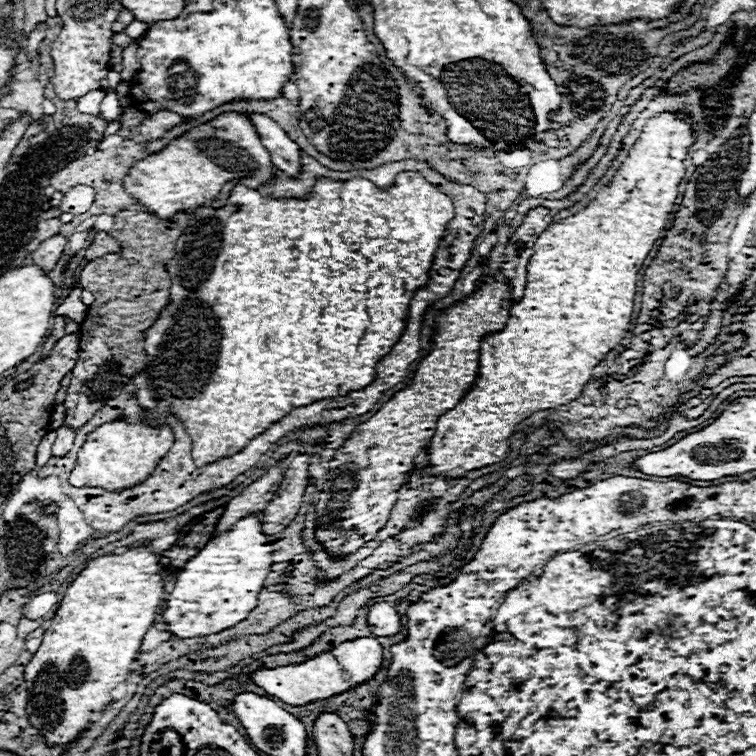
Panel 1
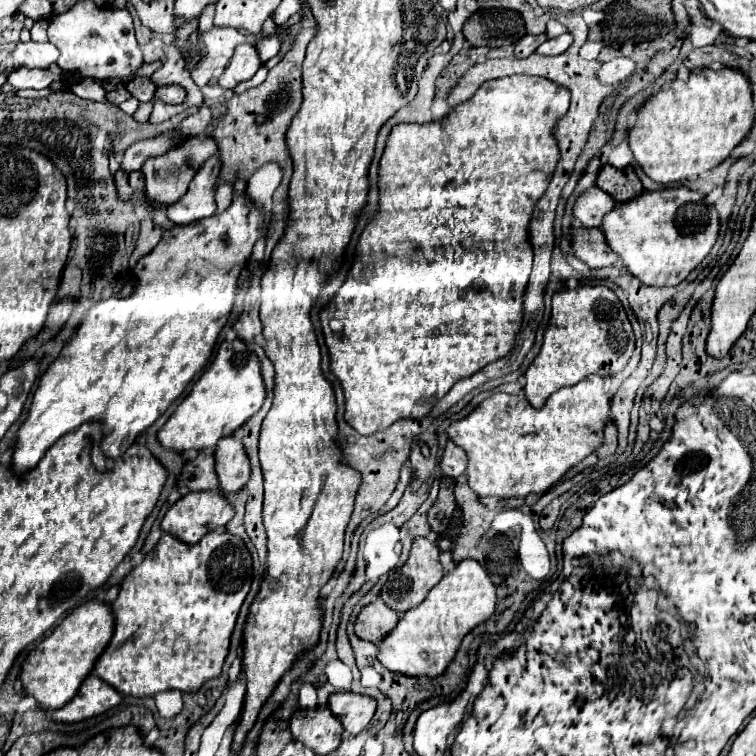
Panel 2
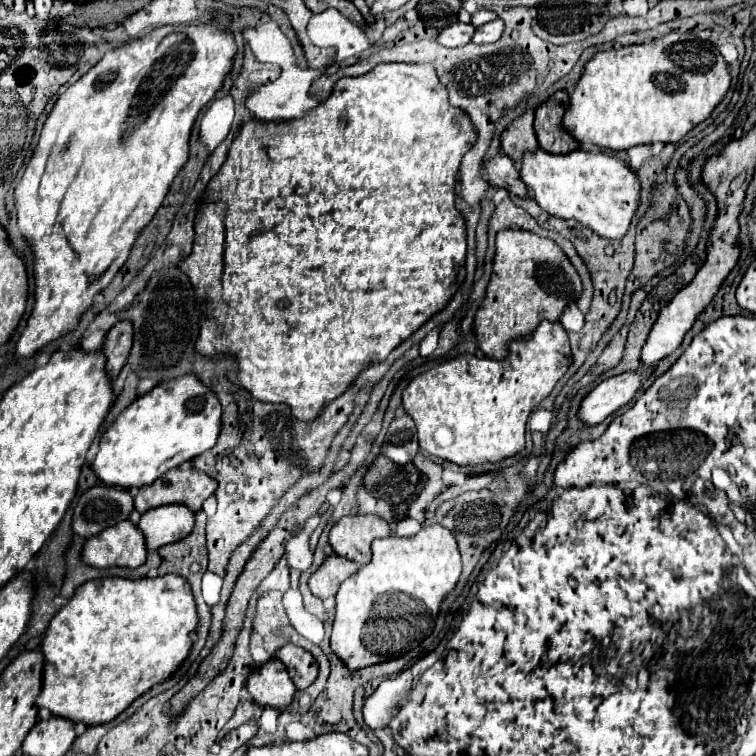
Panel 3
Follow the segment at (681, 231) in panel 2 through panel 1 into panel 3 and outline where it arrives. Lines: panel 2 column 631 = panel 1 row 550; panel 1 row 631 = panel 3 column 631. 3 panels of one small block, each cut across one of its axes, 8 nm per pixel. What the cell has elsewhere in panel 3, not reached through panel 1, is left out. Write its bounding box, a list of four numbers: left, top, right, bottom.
[520,150,642,240]

